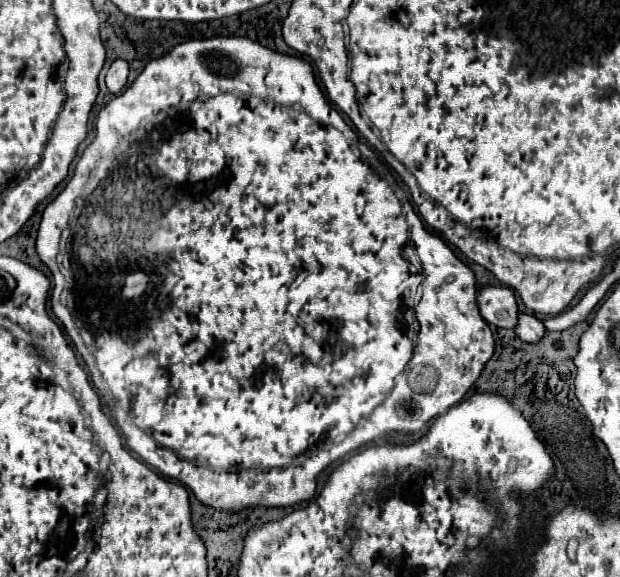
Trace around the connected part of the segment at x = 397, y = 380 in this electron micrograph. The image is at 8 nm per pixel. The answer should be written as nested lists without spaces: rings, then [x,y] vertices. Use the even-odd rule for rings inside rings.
[[[215,36],[215,38],[205,38],[205,40],[189,40],[189,42],[183,42],[183,44],[175,46],[163,58],[151,60],[145,66],[145,70],[137,76],[137,80],[131,84],[131,88],[127,88],[115,100],[111,100],[105,108],[101,108],[101,112],[97,116],[97,136],[95,136],[95,140],[81,154],[81,160],[77,162],[75,172],[73,172],[71,180],[67,182],[67,186],[63,188],[63,192],[43,210],[41,226],[39,226],[39,234],[37,234],[37,252],[39,252],[41,260],[47,266],[57,266],[58,271],[55,270],[55,276],[51,274],[52,289],[53,284],[55,284],[55,288],[61,288],[61,302],[65,302],[65,306],[69,306],[67,316],[65,316],[65,318],[69,318],[69,322],[65,322],[64,327],[67,328],[68,335],[71,336],[75,349],[82,356],[83,360],[85,360],[94,387],[96,387],[102,399],[106,400],[112,416],[117,420],[117,424],[123,430],[123,434],[127,434],[129,448],[135,454],[139,454],[147,464],[151,464],[155,470],[159,470],[163,476],[167,476],[167,478],[171,478],[171,480],[187,486],[197,496],[197,500],[201,500],[203,504],[207,504],[211,508],[219,508],[219,510],[237,512],[237,510],[247,508],[247,506],[291,506],[291,504],[297,504],[301,500],[313,498],[313,494],[315,494],[315,476],[323,468],[327,468],[329,464],[333,464],[333,460],[337,460],[337,458],[341,458],[341,456],[345,456],[349,452],[355,452],[359,446],[365,446],[367,442],[383,442],[385,436],[391,436],[391,434],[397,438],[399,434],[419,432],[429,420],[445,414],[451,406],[455,406],[455,404],[459,404],[463,400],[463,396],[467,394],[467,390],[479,378],[485,362],[493,356],[493,334],[491,334],[489,324],[481,318],[479,308],[477,308],[477,302],[475,302],[475,298],[477,298],[477,286],[475,286],[473,272],[451,252],[451,248],[443,240],[439,240],[439,236],[427,234],[427,228],[425,228],[423,220],[415,214],[413,206],[407,200],[404,189],[390,175],[386,165],[378,158],[363,154],[363,150],[359,146],[357,134],[347,124],[343,124],[343,118],[339,116],[339,112],[333,110],[331,104],[325,100],[319,84],[315,82],[315,74],[313,74],[311,64],[307,60],[303,60],[303,58],[279,54],[275,50],[269,50],[269,48],[261,46],[259,42],[253,42],[253,40],[241,38],[241,36],[231,36],[231,38],[227,38],[227,36]],[[103,240],[105,240],[105,246],[101,250],[95,250],[95,244],[99,246],[99,244],[103,244]],[[61,248],[63,248],[63,256],[57,262],[57,254],[61,252]],[[119,266],[121,266],[123,280],[127,280],[131,274],[135,274],[135,270],[139,270],[139,274],[143,274],[143,278],[147,280],[145,286],[143,286],[143,292],[139,296],[129,298],[129,300],[121,300],[121,288],[123,288],[121,284],[123,282],[121,282],[121,276],[119,276]],[[421,282],[423,282],[423,298],[421,298],[419,308],[415,312],[417,324],[419,324],[419,334],[417,334],[416,340],[417,346],[415,346],[416,343],[413,342],[415,328],[411,328],[409,322],[405,322],[403,312],[413,304],[417,286]],[[375,406],[377,406],[377,410],[373,410],[373,414],[369,414],[367,410],[369,408],[375,408]]]

